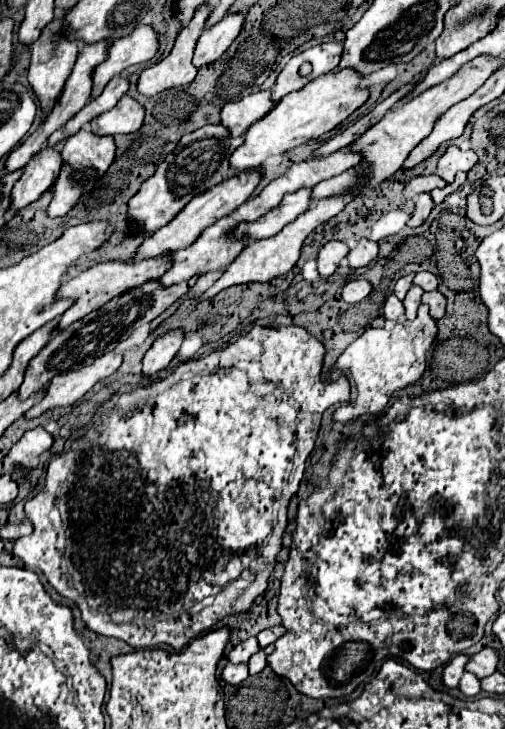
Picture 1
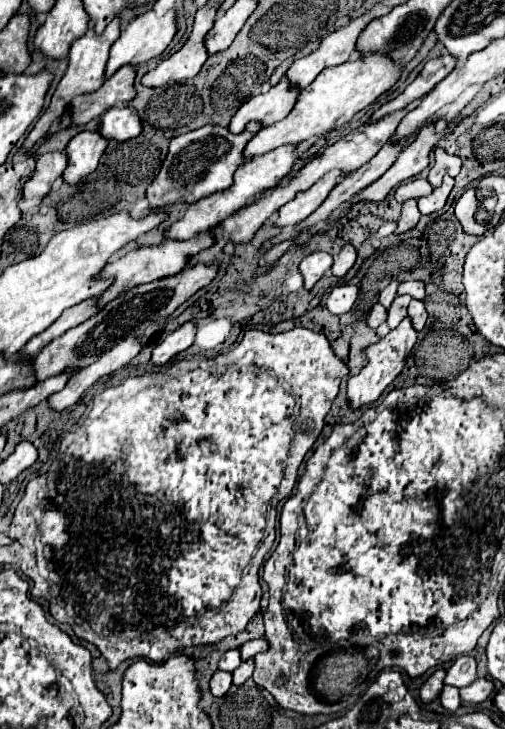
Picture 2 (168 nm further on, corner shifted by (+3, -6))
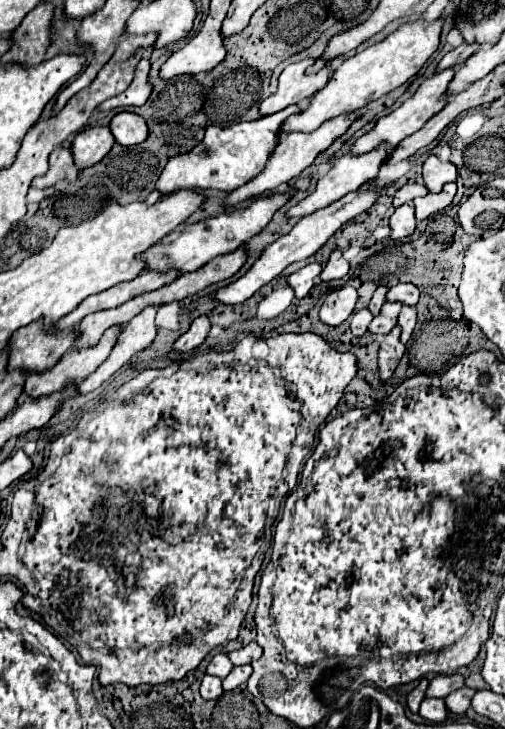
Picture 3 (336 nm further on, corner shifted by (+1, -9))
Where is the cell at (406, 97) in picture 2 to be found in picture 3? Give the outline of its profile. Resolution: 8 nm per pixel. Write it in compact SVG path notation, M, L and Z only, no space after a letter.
M461 43L459 47L455 47L453 51L449 51L437 65L437 71L443 71L443 69L449 69L449 67L457 67L459 63L465 63L475 51L479 49L479 43L475 45L469 45L469 43Z

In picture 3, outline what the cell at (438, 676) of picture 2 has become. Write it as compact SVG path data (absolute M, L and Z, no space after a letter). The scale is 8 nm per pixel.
M421 679L419 685L407 695L407 707L409 707L411 713L417 713L417 711L419 711L421 701L425 699L425 689L427 689L427 685L429 685L429 681L427 681L427 679Z

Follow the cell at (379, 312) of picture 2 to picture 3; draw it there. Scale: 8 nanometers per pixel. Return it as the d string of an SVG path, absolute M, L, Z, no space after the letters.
M367 309L355 311L355 313L351 315L351 333L353 333L355 337L361 337L361 335L365 335L365 331L367 331L367 325L371 323L371 319L373 319L373 315L371 315Z

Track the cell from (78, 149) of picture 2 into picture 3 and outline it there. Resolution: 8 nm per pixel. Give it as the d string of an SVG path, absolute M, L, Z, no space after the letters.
M87 127L73 139L73 157L79 169L99 163L113 147L115 139L109 127Z

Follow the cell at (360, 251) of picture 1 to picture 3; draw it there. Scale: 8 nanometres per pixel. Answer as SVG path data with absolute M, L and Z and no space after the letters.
M333 251L333 253L329 255L329 261L327 261L327 265L323 267L323 271L321 271L319 277L321 277L321 281L333 281L333 279L345 277L347 271L349 271L349 263L343 259L341 251Z

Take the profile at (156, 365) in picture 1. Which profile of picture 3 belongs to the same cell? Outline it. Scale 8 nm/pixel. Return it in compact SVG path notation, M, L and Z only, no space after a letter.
M203 315L203 317L197 317L197 319L193 321L191 329L175 341L173 349L177 349L177 351L191 351L191 349L199 347L199 345L205 341L209 329L211 329L209 317L205 317L205 315Z

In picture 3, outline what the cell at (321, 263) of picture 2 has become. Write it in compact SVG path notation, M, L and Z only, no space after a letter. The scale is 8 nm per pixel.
M309 263L309 265L305 265L303 269L299 269L299 271L295 271L295 273L291 273L291 275L287 277L287 283L289 283L289 287L295 291L295 297L297 297L297 299L303 299L303 297L311 291L311 287L315 285L321 269L323 269L323 267L321 267L319 263Z

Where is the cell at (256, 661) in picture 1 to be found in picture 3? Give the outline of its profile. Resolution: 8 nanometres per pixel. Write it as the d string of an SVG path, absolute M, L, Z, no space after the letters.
M251 665L233 667L233 669L231 669L231 673L223 679L223 689L225 689L225 691L231 691L231 689L235 689L235 687L239 687L239 685L247 683L249 675L251 675Z

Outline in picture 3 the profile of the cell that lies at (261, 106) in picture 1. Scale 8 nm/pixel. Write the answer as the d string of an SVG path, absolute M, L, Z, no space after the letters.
M303 59L299 63L287 65L279 75L279 91L261 103L261 113L271 115L283 111L289 105L301 105L305 99L323 89L333 75L333 65L327 61L321 71L313 75L305 73L313 63L315 59Z

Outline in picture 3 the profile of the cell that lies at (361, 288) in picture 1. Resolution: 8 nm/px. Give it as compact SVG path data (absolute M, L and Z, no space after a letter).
M341 287L327 295L327 299L321 305L319 317L325 325L341 325L355 309L357 303L357 291L353 287Z

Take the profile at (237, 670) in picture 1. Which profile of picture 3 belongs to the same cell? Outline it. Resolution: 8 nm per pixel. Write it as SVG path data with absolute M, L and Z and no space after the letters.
M205 675L201 681L201 697L203 699L219 699L223 695L223 687L221 687L221 679L219 677L211 677Z

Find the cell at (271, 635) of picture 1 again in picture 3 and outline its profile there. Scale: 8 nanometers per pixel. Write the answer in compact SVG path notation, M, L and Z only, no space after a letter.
M251 641L249 645L245 645L245 647L241 647L241 649L237 649L237 651L231 651L231 653L227 653L227 657L231 659L231 663L233 665L247 665L247 663L251 663L251 661L255 661L255 659L259 659L261 657L261 647L255 643L255 641Z

